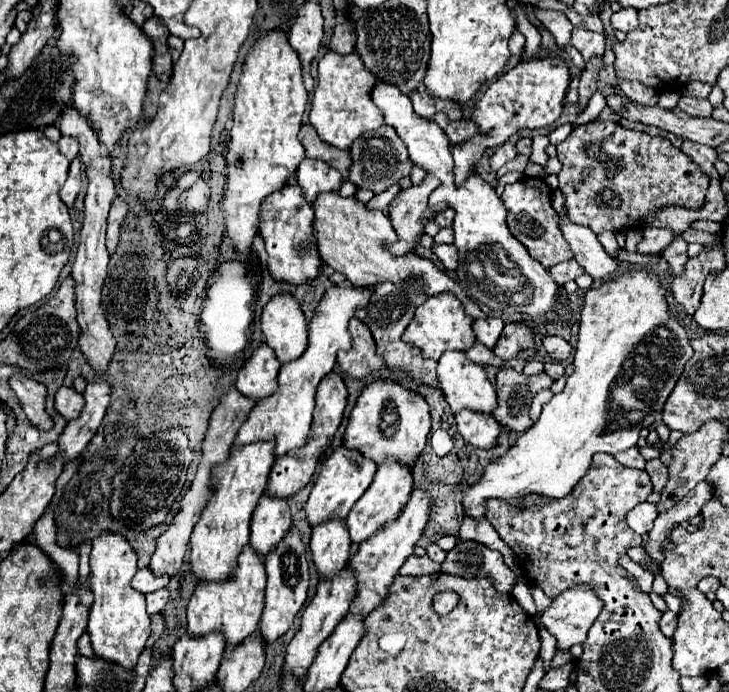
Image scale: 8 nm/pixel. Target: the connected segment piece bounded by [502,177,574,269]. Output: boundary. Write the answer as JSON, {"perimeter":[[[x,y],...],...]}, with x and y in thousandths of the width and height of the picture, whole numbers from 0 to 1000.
{"perimeter":[[[719,256],[702,267],[691,270],[689,282],[691,299],[697,305],[694,322],[700,337],[719,354],[724,357],[727,368],[738,374],[746,386],[760,386],[771,377],[782,377],[787,368],[782,363],[782,354],[776,351],[768,328],[765,328],[765,308],[757,302],[757,276],[749,267],[743,256]]]}

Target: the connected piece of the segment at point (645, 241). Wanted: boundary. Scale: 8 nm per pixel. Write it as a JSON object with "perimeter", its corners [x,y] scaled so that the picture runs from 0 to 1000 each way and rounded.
{"perimeter":[[[886,328],[883,342],[875,351],[875,366],[903,366],[922,348],[922,342],[925,342],[925,337],[919,331]]]}

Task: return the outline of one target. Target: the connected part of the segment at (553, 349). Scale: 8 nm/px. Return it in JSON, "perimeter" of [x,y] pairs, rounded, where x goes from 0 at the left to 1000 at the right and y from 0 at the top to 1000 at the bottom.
{"perimeter":[[[749,484],[749,487],[743,490],[743,499],[746,499],[749,510],[752,510],[760,522],[776,522],[776,519],[782,519],[785,501],[782,501],[782,496],[774,493],[771,487]]]}

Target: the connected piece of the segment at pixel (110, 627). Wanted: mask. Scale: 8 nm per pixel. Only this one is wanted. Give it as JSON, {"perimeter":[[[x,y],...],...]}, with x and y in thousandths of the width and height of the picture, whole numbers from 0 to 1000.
{"perimeter":[[[140,767],[126,782],[123,799],[123,851],[129,857],[129,871],[123,877],[121,915],[126,921],[126,938],[134,949],[165,958],[181,967],[189,947],[198,941],[200,923],[206,921],[206,892],[200,886],[200,866],[192,854],[181,851],[181,834],[189,825],[187,796],[176,779],[165,770]]]}

